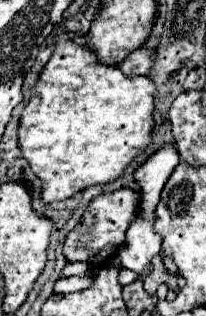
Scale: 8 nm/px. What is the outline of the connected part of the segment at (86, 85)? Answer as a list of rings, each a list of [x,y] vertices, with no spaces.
[[[72,39],[56,43],[50,61],[44,65],[34,93],[20,117],[18,143],[32,171],[42,179],[42,203],[68,199],[86,187],[112,183],[126,167],[146,151],[154,129],[156,87],[150,77],[126,77],[118,67],[98,61],[96,51],[76,45]]]

